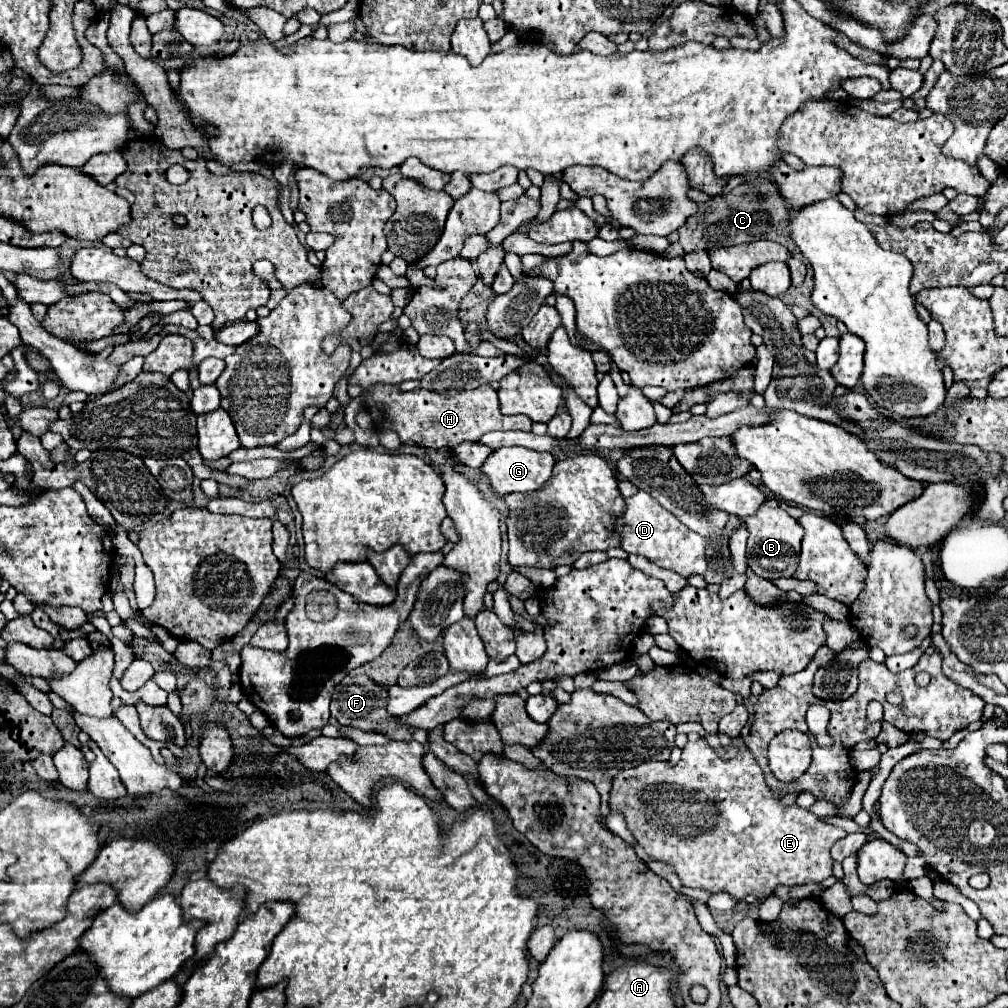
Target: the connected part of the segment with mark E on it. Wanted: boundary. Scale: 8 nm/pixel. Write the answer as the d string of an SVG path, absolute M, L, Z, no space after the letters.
M732 738L726 754L730 758L722 760L708 742L688 742L682 750L682 760L676 766L668 766L668 762L648 762L622 770L612 782L608 804L612 810L624 814L628 830L650 856L676 868L684 886L700 888L710 894L728 892L732 898L742 900L748 894L768 898L778 886L796 886L804 882L818 884L830 878L834 862L830 848L848 832L822 822L796 804L790 808L780 806L780 794L774 794L766 786L764 774L742 738Z

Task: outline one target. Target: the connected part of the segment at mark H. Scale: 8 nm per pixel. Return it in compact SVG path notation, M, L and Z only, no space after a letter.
M394 384L370 386L366 390L366 410L374 420L374 428L390 428L394 430L402 444L410 446L426 446L432 450L438 448L454 448L464 440L478 440L482 434L492 430L522 430L530 432L532 420L528 416L504 416L498 408L498 396L488 386L458 392L456 396L442 396L426 388L414 388L410 392L402 392Z

